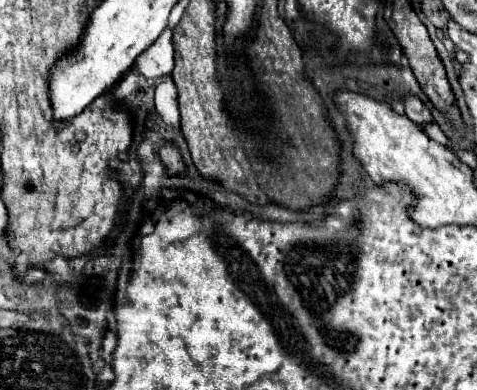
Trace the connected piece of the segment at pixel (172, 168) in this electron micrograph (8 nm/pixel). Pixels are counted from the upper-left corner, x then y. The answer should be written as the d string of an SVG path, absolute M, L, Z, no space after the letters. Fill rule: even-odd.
M165 143L159 153L161 153L161 161L169 169L169 173L183 173L185 165L183 165L183 159L179 155L179 149L173 143Z

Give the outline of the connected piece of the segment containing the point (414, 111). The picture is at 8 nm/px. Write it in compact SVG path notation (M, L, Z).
M407 97L405 99L405 115L413 123L429 123L429 121L433 121L429 109L425 109L425 105L417 97Z

